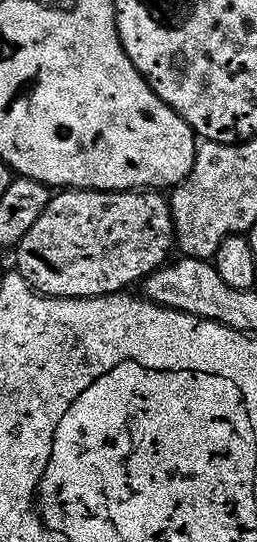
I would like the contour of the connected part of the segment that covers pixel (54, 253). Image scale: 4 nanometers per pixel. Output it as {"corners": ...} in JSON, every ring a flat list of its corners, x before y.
{"corners":[[63,189,52,198,51,203,45,209,45,219,39,219,26,237,24,237,25,247,17,247,17,257,19,264,17,270,25,277,25,281,34,291,53,299,100,299,103,295,117,295,131,289,131,286,158,271,172,258,171,247,176,246,175,219,171,215,171,205,166,194,155,189,143,189,140,191,125,191,122,193,108,193,106,191,89,191,86,189]]}

